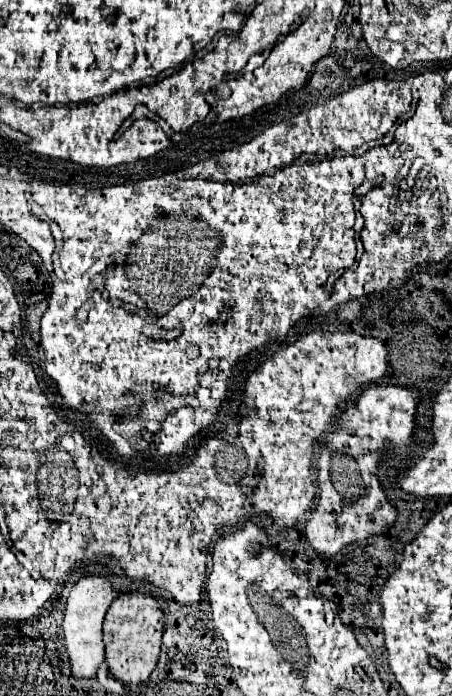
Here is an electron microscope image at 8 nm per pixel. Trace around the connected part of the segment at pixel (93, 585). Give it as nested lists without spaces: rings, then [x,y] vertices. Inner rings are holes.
[[[89,575],[75,583],[67,597],[65,605],[65,647],[69,651],[71,669],[79,677],[93,677],[97,673],[97,667],[105,661],[103,659],[103,619],[113,601],[113,587],[107,577],[101,575]]]

